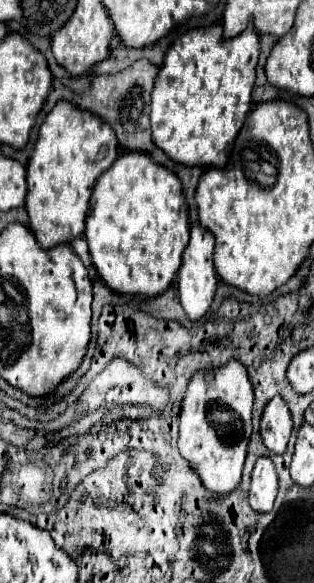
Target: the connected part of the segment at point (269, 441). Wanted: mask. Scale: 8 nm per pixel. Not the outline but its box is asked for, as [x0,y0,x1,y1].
[261,397,291,453]

